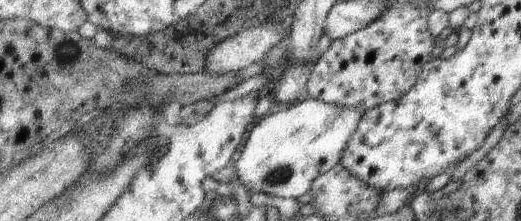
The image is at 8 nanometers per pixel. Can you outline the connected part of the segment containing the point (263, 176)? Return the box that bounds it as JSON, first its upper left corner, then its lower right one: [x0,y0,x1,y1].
[233,98,366,199]

